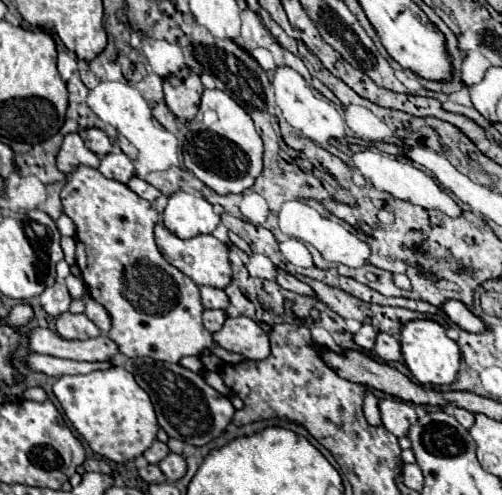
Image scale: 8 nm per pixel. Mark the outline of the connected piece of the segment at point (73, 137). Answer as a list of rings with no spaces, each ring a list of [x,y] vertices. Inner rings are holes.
[[[66,134],[64,142],[60,146],[60,152],[58,152],[58,170],[64,174],[70,174],[82,164],[90,166],[90,168],[98,168],[100,160],[92,150],[88,150],[84,146],[84,142],[78,134]]]

